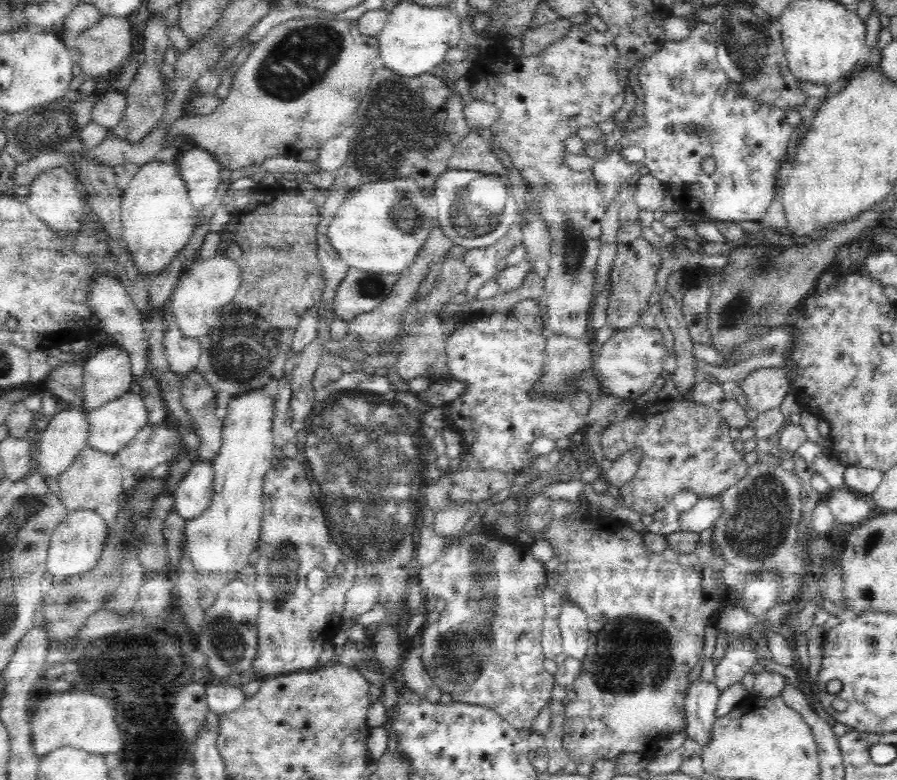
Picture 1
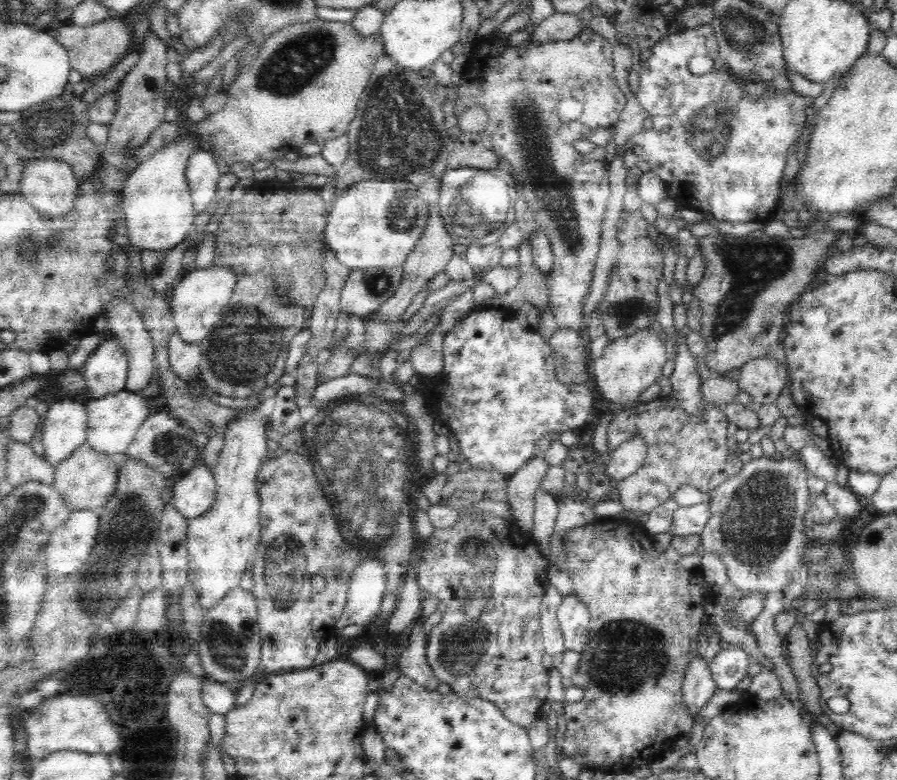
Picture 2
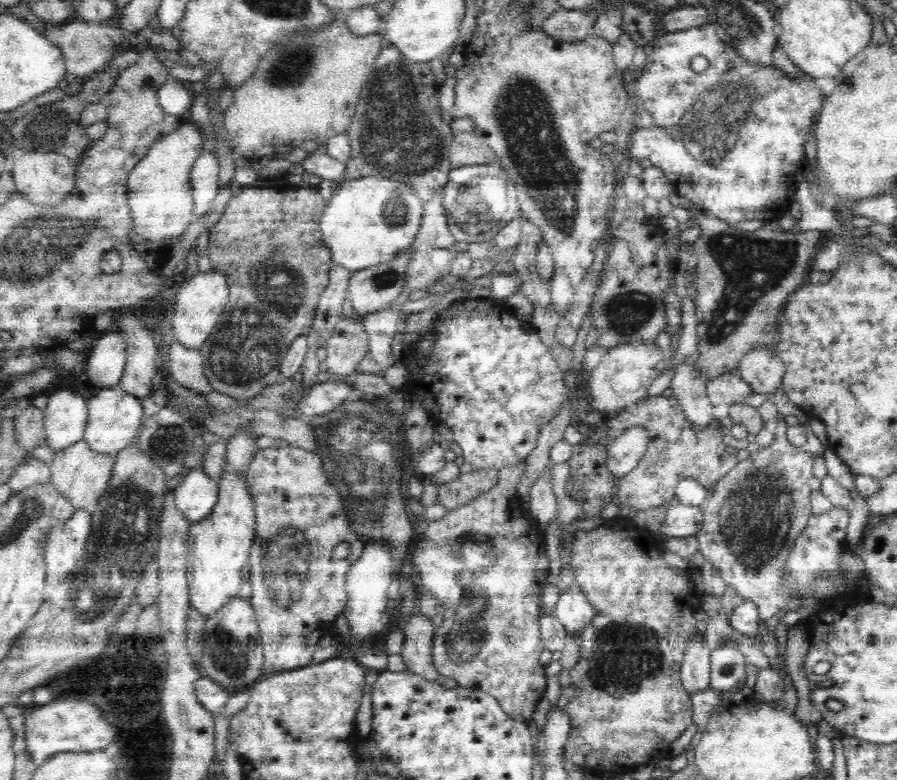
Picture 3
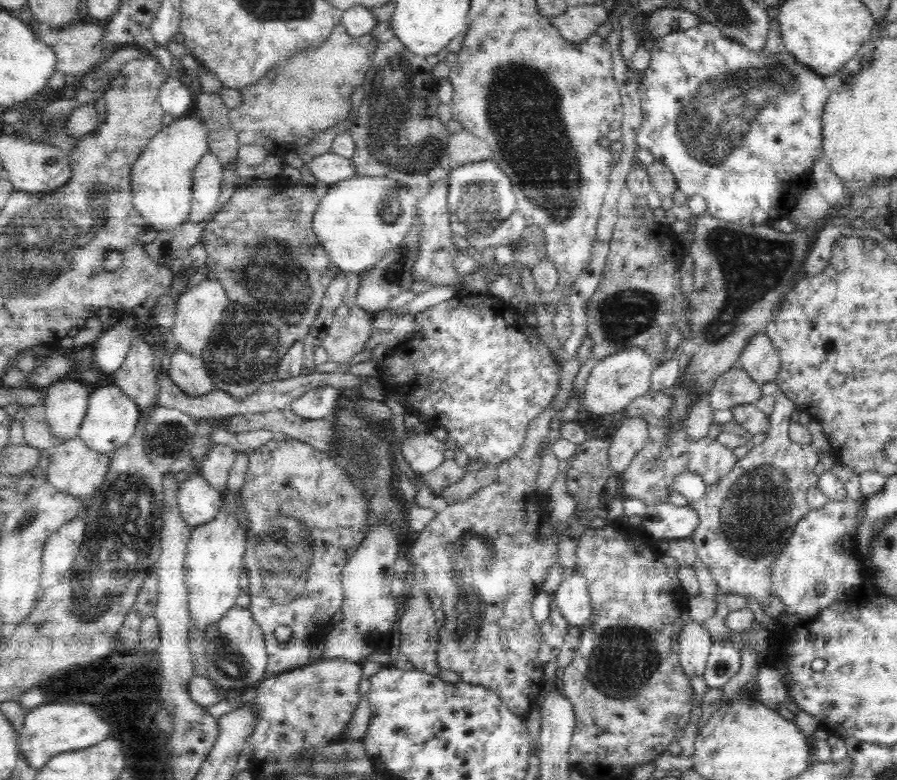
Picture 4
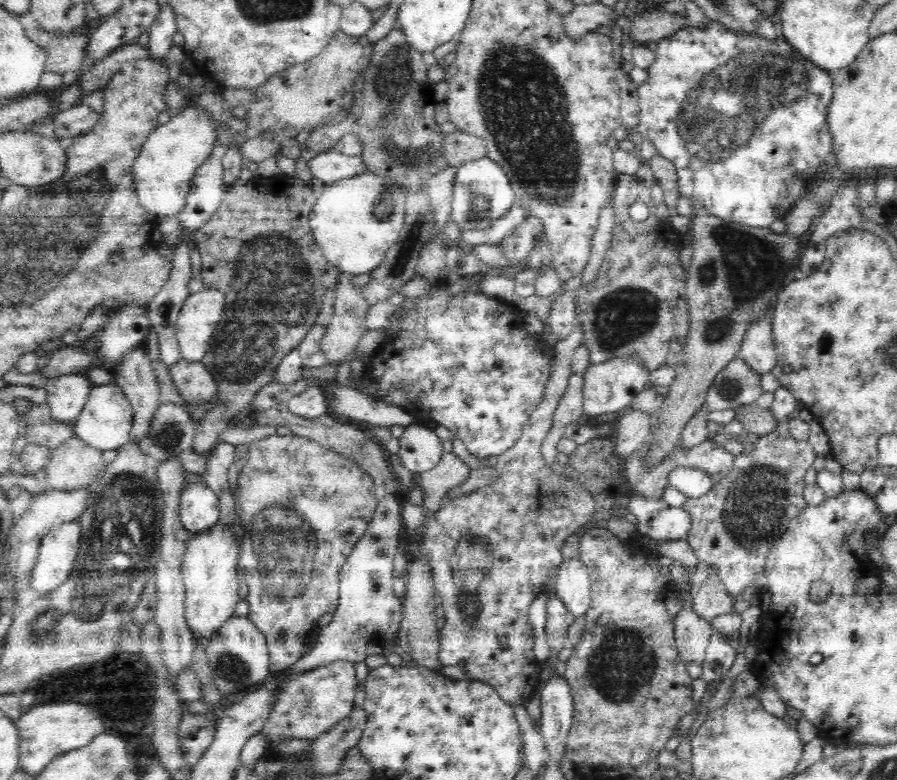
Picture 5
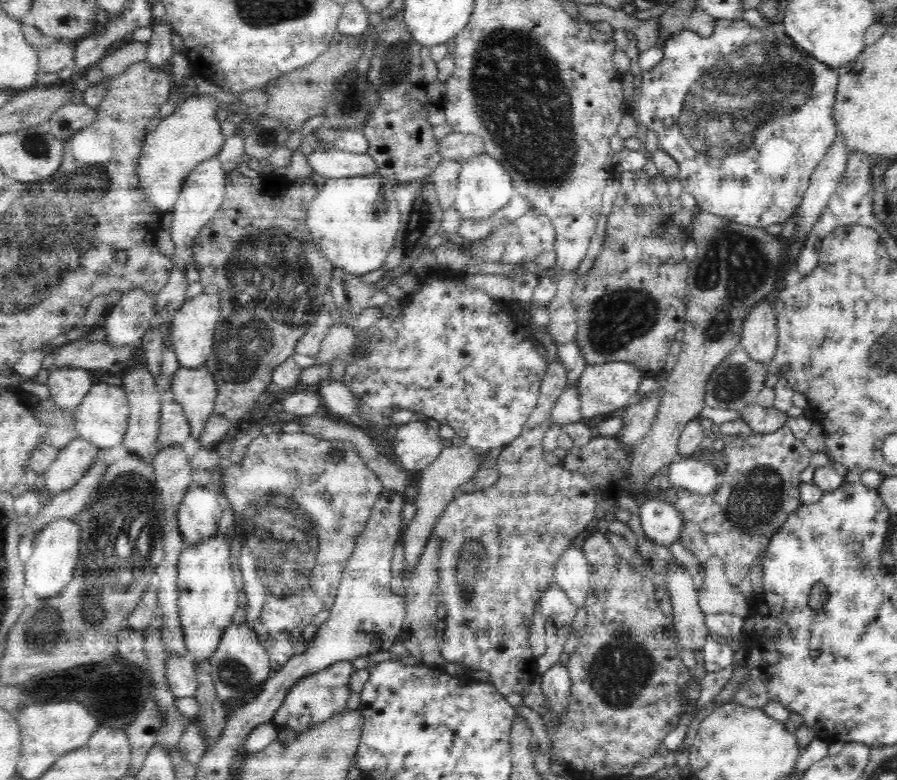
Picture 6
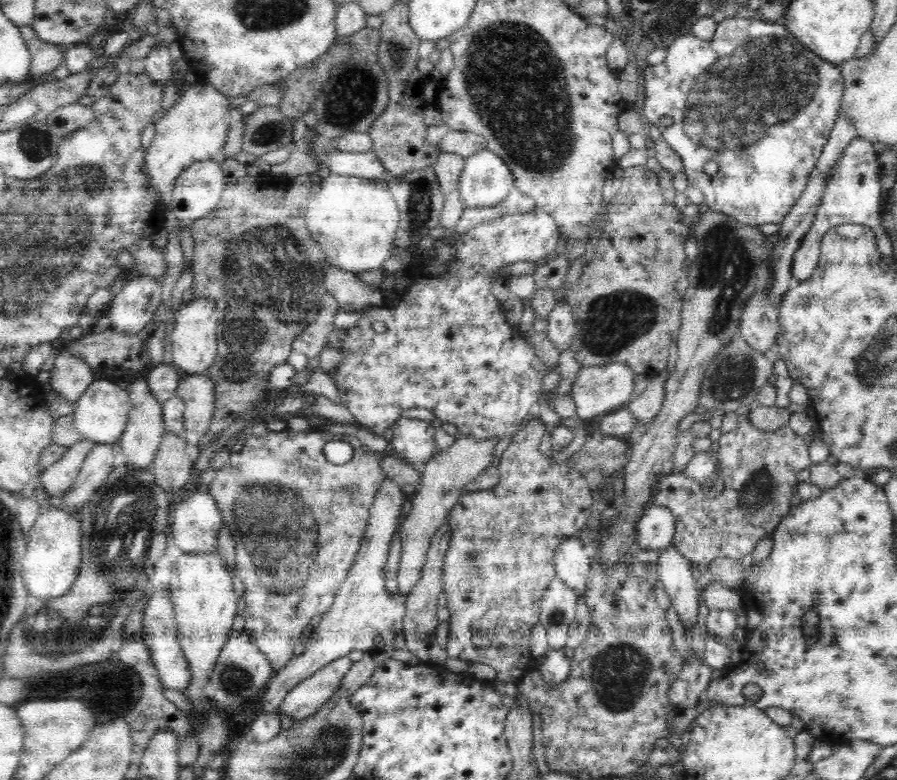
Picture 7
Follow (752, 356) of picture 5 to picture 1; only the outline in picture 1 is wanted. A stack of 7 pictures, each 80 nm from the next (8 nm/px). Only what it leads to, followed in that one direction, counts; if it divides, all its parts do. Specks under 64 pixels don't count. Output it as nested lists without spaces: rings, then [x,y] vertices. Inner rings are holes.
[[[784,367],[756,369],[740,382],[748,399],[747,409],[753,415],[780,408],[789,391],[786,373],[787,369]]]

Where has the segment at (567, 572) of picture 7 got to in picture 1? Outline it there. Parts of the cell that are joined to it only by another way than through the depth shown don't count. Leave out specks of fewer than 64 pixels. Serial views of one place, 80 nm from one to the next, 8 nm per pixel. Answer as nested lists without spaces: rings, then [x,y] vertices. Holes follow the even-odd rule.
[[[576,602],[561,608],[559,616],[563,653],[582,661],[590,645],[590,633],[586,613]]]

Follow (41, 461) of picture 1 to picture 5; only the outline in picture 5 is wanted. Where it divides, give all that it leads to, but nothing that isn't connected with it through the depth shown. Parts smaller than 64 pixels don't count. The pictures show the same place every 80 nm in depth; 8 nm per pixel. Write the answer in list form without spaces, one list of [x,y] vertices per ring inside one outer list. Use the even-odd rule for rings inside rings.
[[[85,371],[48,379],[45,403],[51,418],[56,422],[75,423],[93,387]]]

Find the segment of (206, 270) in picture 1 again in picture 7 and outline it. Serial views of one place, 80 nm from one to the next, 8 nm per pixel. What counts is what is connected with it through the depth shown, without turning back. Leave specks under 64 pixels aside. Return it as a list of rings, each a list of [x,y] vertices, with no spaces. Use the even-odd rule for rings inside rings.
[[[192,299],[175,312],[175,326],[171,334],[173,364],[181,371],[192,374],[206,373],[216,360],[217,348],[217,304],[214,299]]]

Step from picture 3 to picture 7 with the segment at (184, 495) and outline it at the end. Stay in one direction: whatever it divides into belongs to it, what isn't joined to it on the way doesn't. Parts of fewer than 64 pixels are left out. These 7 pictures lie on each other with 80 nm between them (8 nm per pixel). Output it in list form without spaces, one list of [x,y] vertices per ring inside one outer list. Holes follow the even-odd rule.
[[[203,486],[188,493],[174,506],[171,520],[171,531],[174,534],[174,544],[178,544],[184,552],[208,552],[217,548],[219,543],[218,534],[224,522],[222,513],[214,501],[214,497]]]

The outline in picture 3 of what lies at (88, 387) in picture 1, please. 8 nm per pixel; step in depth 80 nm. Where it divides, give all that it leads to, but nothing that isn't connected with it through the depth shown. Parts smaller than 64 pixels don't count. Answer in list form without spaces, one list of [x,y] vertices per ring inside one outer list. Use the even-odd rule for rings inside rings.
[[[115,329],[96,339],[85,361],[90,383],[99,390],[117,387],[124,375],[126,349],[123,334]]]

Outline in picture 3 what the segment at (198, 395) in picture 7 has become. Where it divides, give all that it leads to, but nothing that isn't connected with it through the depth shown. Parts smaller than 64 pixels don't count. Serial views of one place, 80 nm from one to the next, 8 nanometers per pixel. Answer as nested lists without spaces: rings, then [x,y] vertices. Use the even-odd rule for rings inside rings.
[[[174,337],[169,348],[168,362],[169,372],[176,383],[204,396],[213,392],[213,387],[203,373],[204,357],[199,348],[185,347]]]

